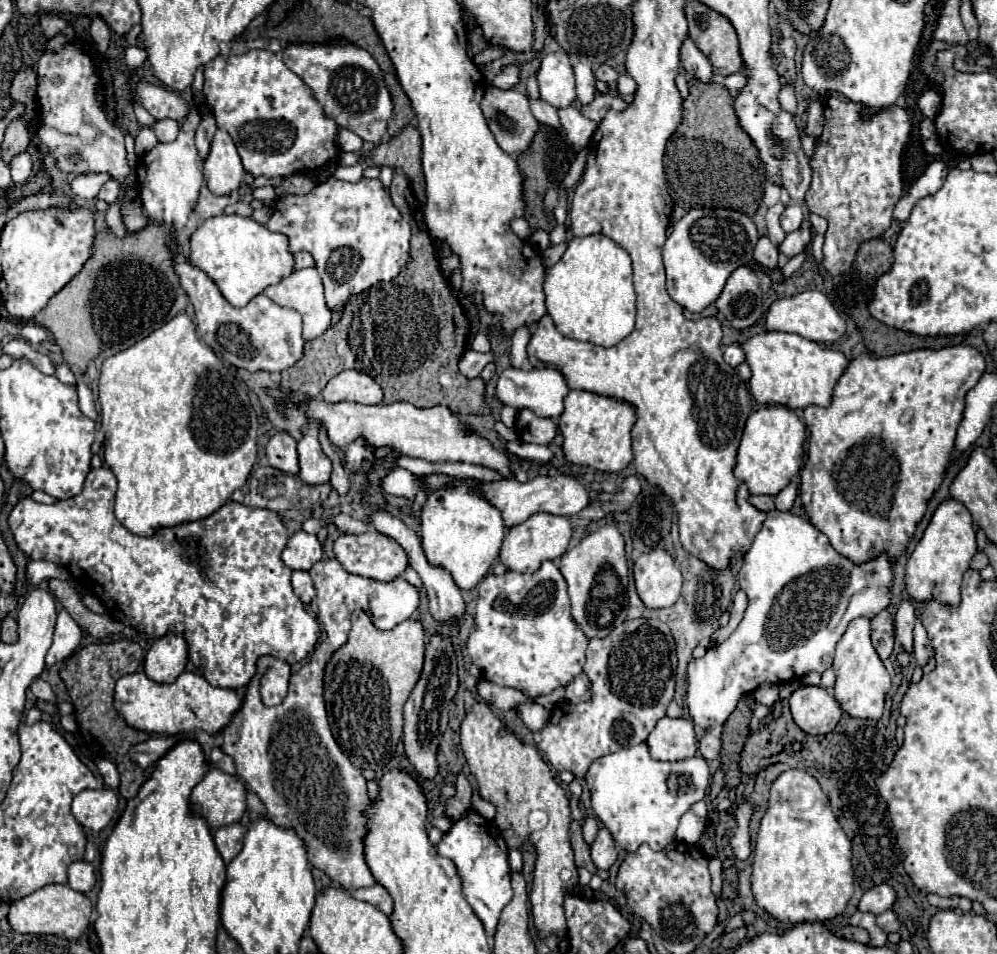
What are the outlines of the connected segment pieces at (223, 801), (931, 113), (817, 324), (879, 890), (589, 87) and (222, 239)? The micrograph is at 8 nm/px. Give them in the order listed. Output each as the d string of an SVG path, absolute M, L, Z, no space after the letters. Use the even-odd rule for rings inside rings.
M211 768L191 794L193 812L201 814L211 828L239 822L245 812L245 784L231 774Z
M923 90L923 92L919 94L917 104L919 104L919 110L921 110L927 118L933 120L933 118L939 114L939 110L941 110L941 94L935 92L935 90Z
M805 290L791 298L779 298L769 306L765 328L769 332L795 332L813 342L835 342L845 334L845 320L837 314L829 298L819 290Z
M879 884L861 896L859 910L871 912L871 914L881 914L881 912L889 910L893 906L893 902L895 902L895 890L887 884Z
M575 64L575 86L581 104L589 104L595 98L595 76L589 64Z
M213 216L205 220L191 236L191 264L209 274L225 300L243 308L267 286L279 284L293 272L293 254L289 240L281 232L271 232L263 224L245 216Z

